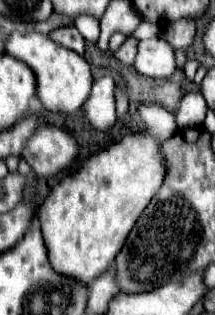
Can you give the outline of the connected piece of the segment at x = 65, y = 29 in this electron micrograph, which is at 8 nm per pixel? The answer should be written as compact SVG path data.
M73 24L71 26L61 26L61 28L53 30L49 36L57 44L61 44L61 46L77 52L77 54L83 54L83 36L79 34L79 30Z

